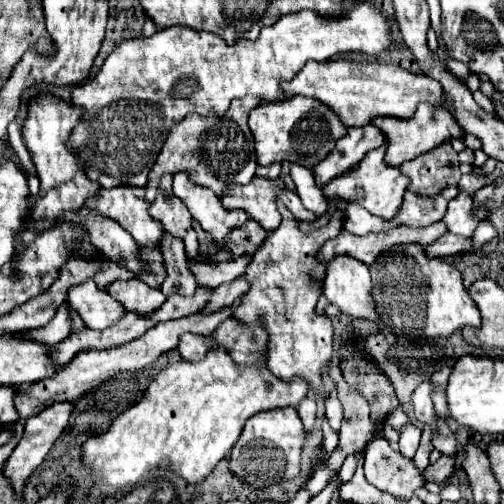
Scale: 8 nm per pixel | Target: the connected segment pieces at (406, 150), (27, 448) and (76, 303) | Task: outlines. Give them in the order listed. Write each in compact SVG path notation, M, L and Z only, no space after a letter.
M419 103L417 111L413 113L411 119L397 119L397 117L385 117L385 119L375 119L371 121L373 125L377 125L383 133L385 133L385 145L387 145L387 155L385 161L389 165L401 165L405 161L411 161L451 139L463 139L465 133L461 131L461 127L457 127L457 121L453 119L453 115L441 107L441 105L431 105L431 103Z
M55 403L53 407L47 407L45 411L41 411L41 415L35 415L35 417L29 417L25 421L25 433L21 437L21 443L15 447L13 455L9 457L9 461L5 463L5 473L9 475L17 495L21 495L21 489L25 485L25 481L29 479L29 475L45 461L47 453L51 451L53 443L57 441L57 437L63 433L63 429L67 427L69 423L69 417L71 417L71 411L73 411L73 403Z
M91 279L75 285L67 291L69 305L81 315L89 329L103 331L113 327L121 317L125 307L107 295L107 291L99 289Z

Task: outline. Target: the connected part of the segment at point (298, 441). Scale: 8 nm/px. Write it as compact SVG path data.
M295 407L261 411L245 423L243 437L271 439L285 455L301 455L305 429Z

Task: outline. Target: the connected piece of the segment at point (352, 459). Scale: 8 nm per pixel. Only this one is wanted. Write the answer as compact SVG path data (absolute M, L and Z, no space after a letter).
M358 453L348 455L341 469L339 469L337 476L341 483L347 482L353 476L357 467L357 457L355 457L355 455L358 455Z

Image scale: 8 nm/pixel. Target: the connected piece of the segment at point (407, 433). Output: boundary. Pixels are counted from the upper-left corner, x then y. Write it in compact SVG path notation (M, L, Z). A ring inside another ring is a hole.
M405 425L401 427L401 439L399 439L399 451L403 457L413 459L421 439L421 429L417 425Z

